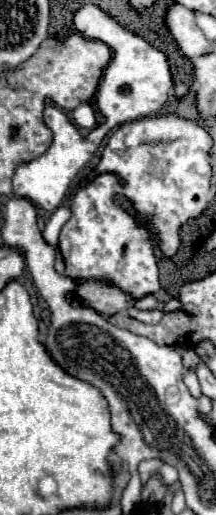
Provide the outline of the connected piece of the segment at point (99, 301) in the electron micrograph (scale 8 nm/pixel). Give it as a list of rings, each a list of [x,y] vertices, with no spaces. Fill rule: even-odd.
[[[77,281],[77,295],[103,315],[115,315],[131,307],[135,301],[111,283]]]

